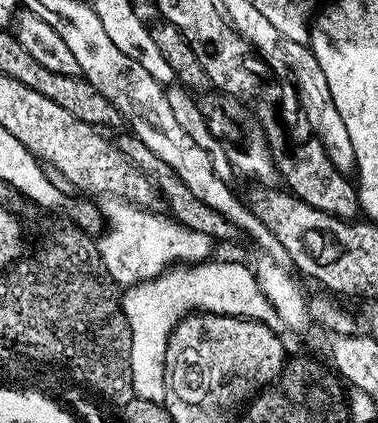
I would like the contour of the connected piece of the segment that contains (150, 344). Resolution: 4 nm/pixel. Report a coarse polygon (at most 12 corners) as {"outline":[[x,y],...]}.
{"outline":[[175,266],[121,293],[137,399],[163,403],[174,327],[196,312],[278,320],[253,267]]}

